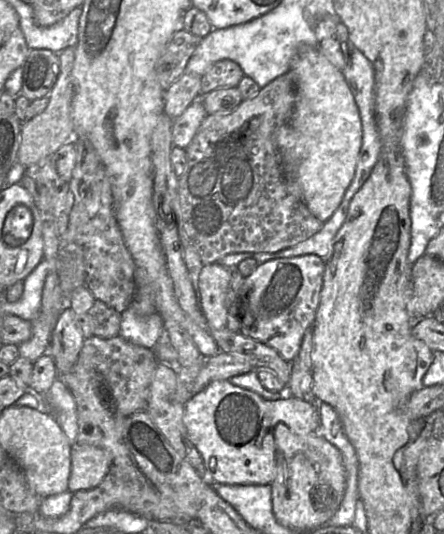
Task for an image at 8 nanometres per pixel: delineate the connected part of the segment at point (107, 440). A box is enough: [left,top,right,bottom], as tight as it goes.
[61,336,157,466]

